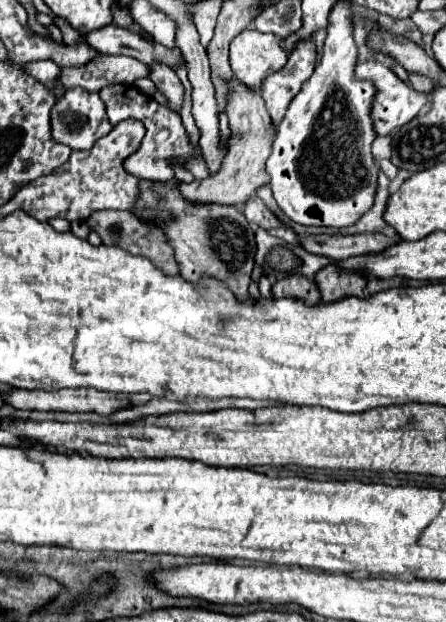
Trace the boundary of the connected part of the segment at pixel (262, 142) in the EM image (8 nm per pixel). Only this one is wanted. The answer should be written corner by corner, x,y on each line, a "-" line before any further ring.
231,79
231,87
235,87
235,91
231,91
231,99
227,99
227,111
225,111
229,117
231,131
233,131
229,151
227,151
221,171
217,171
217,175
211,175
209,179
203,179
203,181
185,183
183,187
179,187
181,193
189,201
239,205
239,203
245,203
255,193
257,187
269,183
269,175
265,171
265,161
271,155
271,143
275,137
269,113
265,109
265,103
263,103
259,91
239,83
235,79

